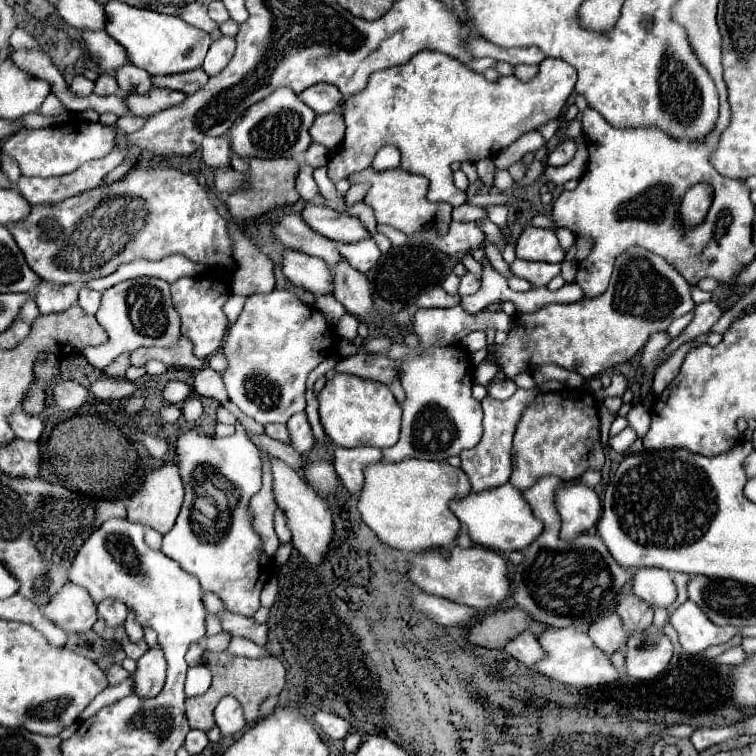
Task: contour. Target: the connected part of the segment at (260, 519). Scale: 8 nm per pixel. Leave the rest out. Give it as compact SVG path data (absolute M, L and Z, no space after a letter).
M267 455L262 456L262 490L252 496L250 500L250 516L252 516L252 528L260 534L262 538L262 550L266 554L276 554L278 548L278 538L274 532L274 496L272 496L272 476L270 476L270 466L268 466Z

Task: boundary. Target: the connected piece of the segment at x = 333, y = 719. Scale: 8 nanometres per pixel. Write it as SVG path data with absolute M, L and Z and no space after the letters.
M316 712L314 714L314 720L324 730L324 734L328 738L332 738L332 740L344 740L346 734L350 732L350 724L346 720L342 720L340 716L336 716L336 714Z

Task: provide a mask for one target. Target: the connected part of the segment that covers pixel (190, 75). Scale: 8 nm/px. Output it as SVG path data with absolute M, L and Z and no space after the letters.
M198 68L198 70L190 70L190 72L182 72L182 74L150 76L150 80L156 88L170 88L170 90L180 90L184 94L190 94L190 92L196 92L198 88L202 88L202 84L206 84L208 76L202 72L202 68Z

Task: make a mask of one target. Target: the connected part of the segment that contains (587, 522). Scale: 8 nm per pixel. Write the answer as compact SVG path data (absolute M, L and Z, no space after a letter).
M578 480L556 488L556 510L562 518L560 536L564 540L574 540L574 536L590 530L602 512L596 492Z

